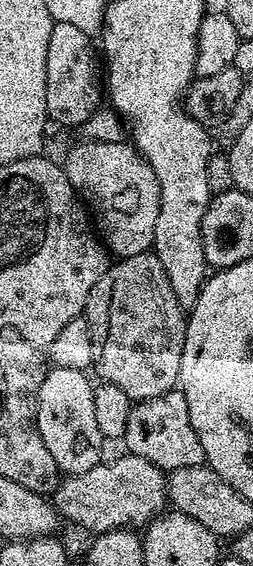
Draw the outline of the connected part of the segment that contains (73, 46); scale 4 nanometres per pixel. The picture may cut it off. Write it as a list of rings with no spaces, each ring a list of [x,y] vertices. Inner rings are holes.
[[[55,22],[50,30],[50,46],[46,46],[46,110],[48,111],[48,119],[53,125],[65,124],[66,127],[72,128],[75,126],[82,126],[86,118],[90,118],[90,114],[94,114],[97,108],[102,104],[102,76],[96,73],[96,56],[98,60],[98,52],[92,49],[92,43],[94,44],[93,37],[87,36],[86,33],[82,33],[75,26],[70,26],[67,22]]]

